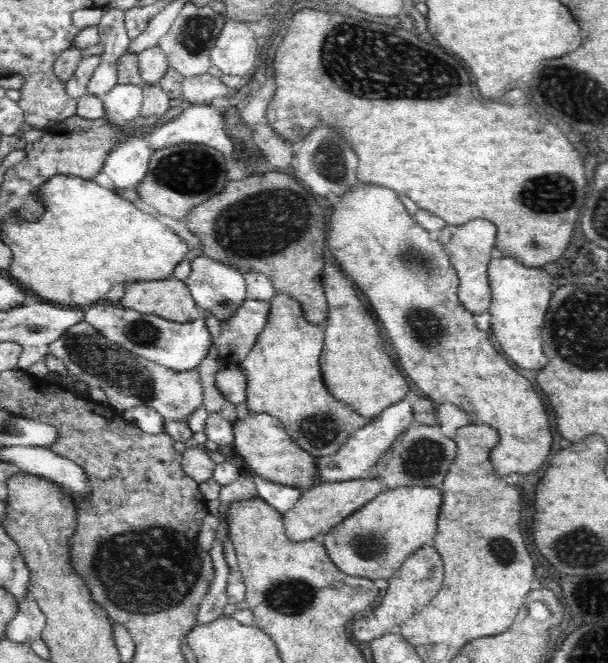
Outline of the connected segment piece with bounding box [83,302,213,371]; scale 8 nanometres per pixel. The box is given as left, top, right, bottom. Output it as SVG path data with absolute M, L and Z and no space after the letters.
M103 302L83 311L83 320L96 328L109 342L119 344L126 350L178 371L194 369L213 346L212 337L204 323L204 316L193 321L171 321L152 313L140 313L132 308L115 308Z

